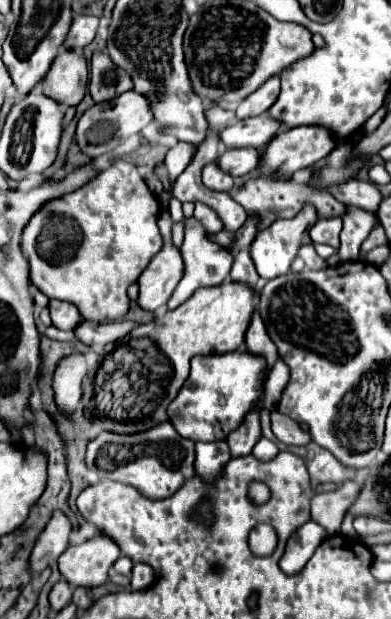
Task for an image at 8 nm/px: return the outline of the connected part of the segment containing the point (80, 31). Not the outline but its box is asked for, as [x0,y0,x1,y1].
[64,16,98,50]

